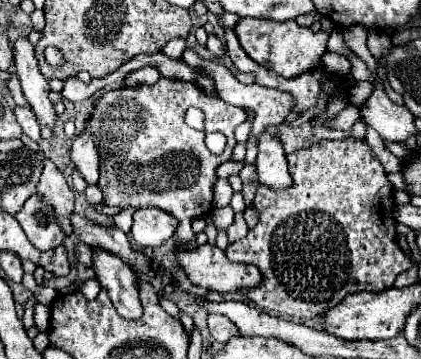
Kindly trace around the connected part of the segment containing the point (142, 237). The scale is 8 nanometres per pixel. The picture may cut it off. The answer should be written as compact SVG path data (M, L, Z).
M140 208L134 212L134 224L130 236L138 248L154 248L170 240L176 226L178 226L176 218L172 218L164 210Z

